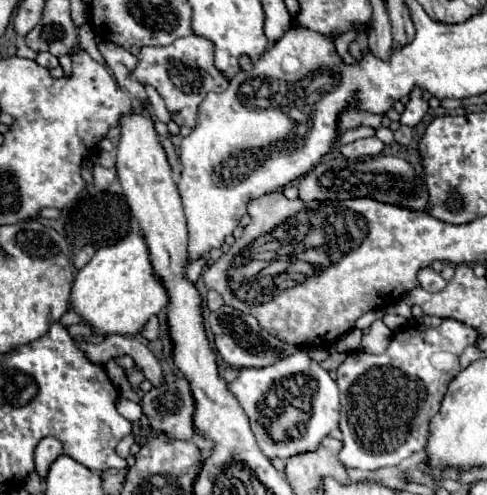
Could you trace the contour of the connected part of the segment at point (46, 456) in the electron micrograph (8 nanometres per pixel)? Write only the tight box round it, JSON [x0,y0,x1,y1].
[34,437,62,479]

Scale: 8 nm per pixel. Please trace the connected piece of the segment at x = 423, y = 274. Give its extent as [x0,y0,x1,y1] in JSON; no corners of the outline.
[418,267,446,293]

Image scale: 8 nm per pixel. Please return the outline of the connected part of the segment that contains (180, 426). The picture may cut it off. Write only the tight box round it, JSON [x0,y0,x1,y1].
[140,377,194,441]

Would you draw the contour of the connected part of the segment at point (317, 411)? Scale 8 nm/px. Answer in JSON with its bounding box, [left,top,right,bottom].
[230,349,338,459]

